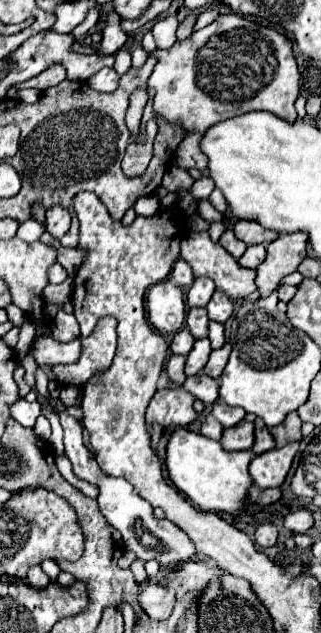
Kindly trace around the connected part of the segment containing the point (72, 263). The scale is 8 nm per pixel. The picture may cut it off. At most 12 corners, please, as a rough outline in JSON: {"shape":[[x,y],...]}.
{"shape":[[48,232],[40,242],[54,246],[56,260],[74,278],[86,258],[80,246],[64,248]]}

